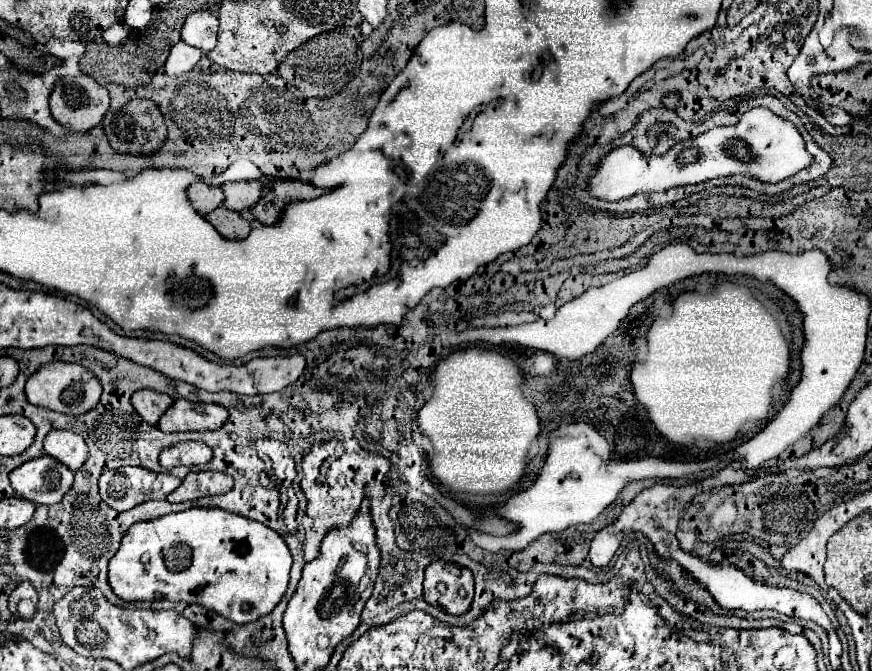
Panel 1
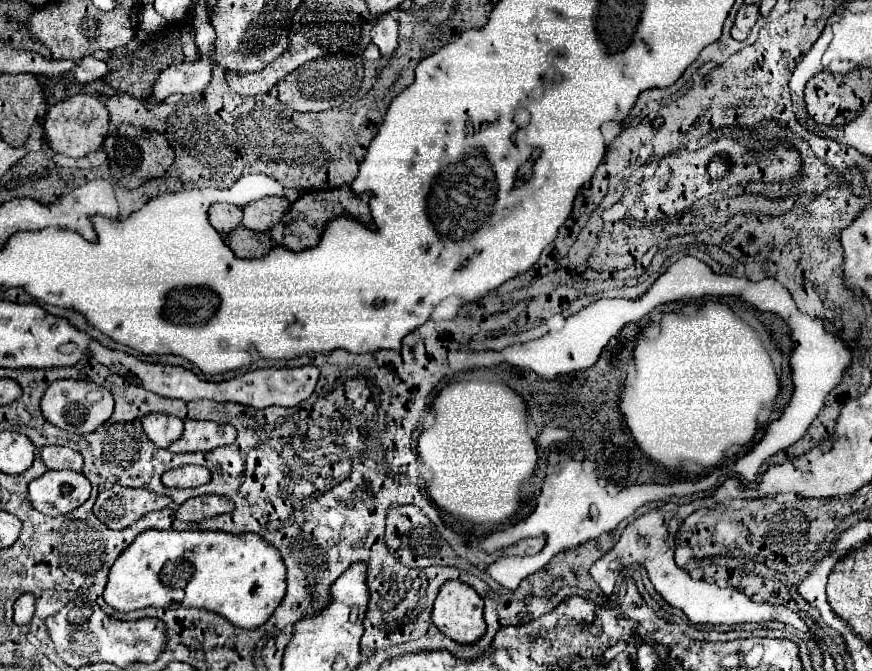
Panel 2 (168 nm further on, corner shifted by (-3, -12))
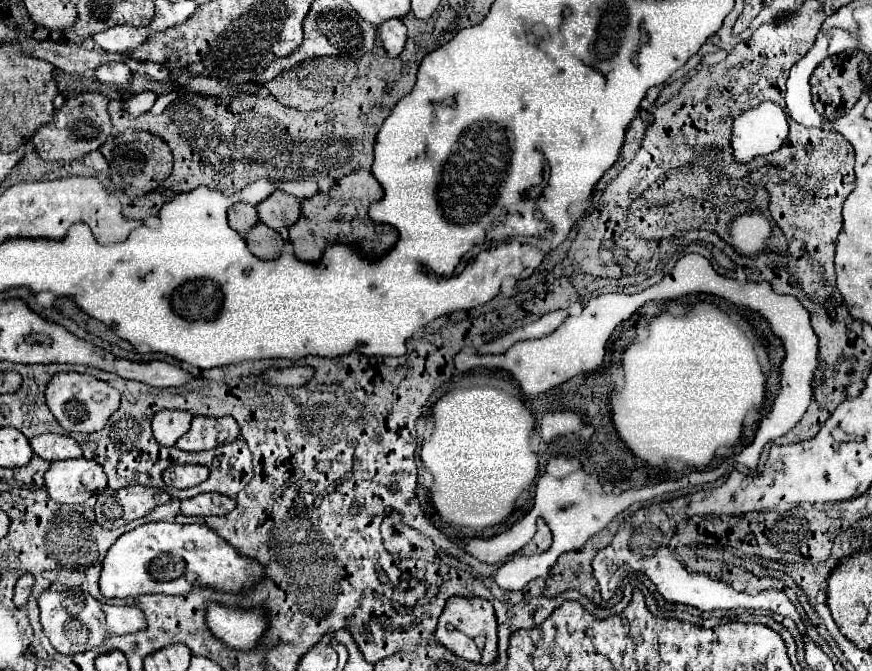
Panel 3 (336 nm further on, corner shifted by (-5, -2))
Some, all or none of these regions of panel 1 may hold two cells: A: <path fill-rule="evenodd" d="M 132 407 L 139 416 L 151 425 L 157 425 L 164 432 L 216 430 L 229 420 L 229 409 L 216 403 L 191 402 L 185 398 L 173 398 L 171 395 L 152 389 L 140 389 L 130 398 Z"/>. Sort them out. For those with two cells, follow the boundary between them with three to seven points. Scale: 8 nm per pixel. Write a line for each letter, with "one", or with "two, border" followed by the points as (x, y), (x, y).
A: two, border (174, 398), (157, 421), (157, 425)

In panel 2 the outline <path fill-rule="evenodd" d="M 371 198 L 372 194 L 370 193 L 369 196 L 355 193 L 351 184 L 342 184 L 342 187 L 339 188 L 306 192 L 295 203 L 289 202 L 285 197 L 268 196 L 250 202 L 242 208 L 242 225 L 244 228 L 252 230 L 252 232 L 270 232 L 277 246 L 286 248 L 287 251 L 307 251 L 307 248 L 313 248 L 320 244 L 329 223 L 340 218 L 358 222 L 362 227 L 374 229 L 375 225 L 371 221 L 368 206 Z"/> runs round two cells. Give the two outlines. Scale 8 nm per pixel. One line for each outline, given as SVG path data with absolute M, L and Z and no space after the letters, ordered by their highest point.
M342 184L342 187L339 188L306 192L295 203L291 203L290 211L286 212L282 220L271 228L271 237L276 241L277 246L286 248L287 251L302 252L320 244L329 223L340 218L358 222L362 227L374 229L375 225L371 221L368 206L371 198L372 194L370 193L369 196L355 193L351 184Z
M268 196L250 202L243 209L242 225L252 232L269 233L290 211L291 203L285 197Z

